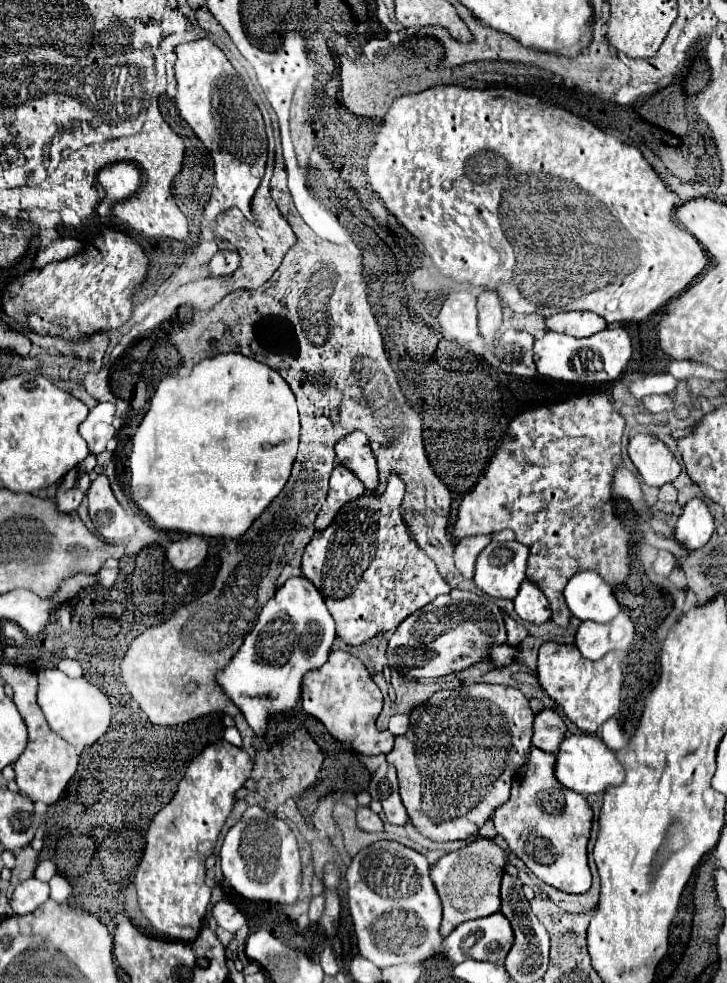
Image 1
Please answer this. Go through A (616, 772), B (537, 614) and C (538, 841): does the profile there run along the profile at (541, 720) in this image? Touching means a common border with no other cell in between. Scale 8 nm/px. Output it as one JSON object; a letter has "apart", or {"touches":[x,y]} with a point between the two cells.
{"A":{"touches":[559,745]},"B":"apart","C":{"touches":[543,750]}}

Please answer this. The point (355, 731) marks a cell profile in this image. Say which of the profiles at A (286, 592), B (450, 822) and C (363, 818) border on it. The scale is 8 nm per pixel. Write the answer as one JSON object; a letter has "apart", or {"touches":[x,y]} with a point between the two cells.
{"A":{"touches":[310,671]},"B":{"touches":[393,745]},"C":"apart"}

